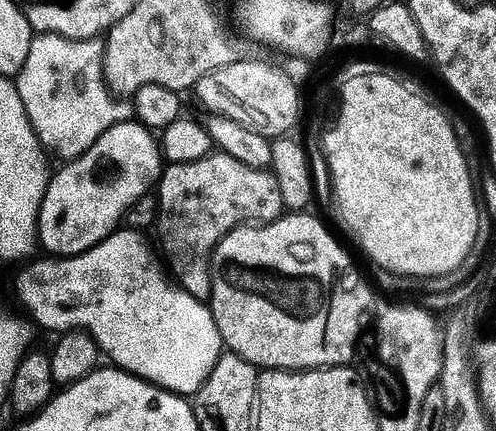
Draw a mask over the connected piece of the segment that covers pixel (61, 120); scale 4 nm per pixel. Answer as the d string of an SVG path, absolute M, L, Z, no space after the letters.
M48 33L36 36L29 47L29 59L25 59L25 67L19 72L17 84L21 103L25 103L25 111L33 123L33 131L37 131L40 143L48 154L63 157L64 162L74 161L85 155L105 131L121 121L132 120L135 116L132 102L127 99L117 100L116 94L107 86L107 76L103 74L103 55L105 45L102 40L74 41Z

